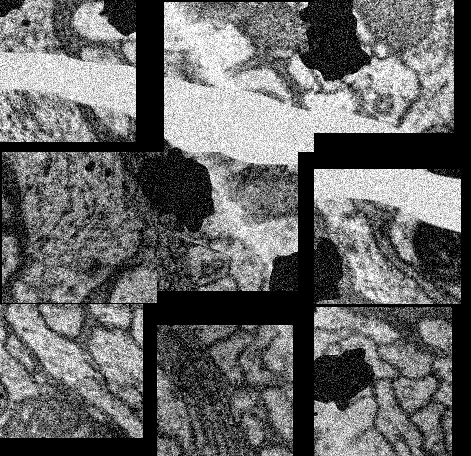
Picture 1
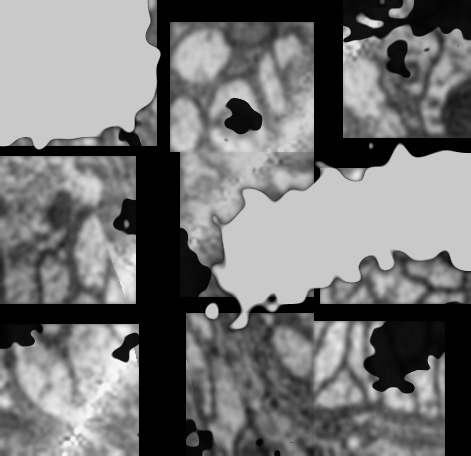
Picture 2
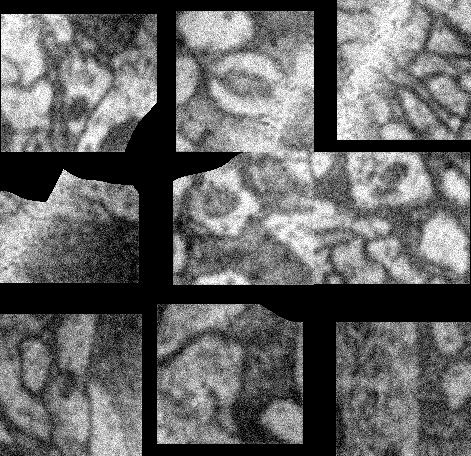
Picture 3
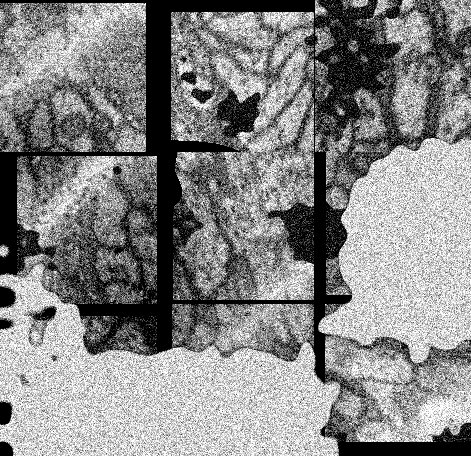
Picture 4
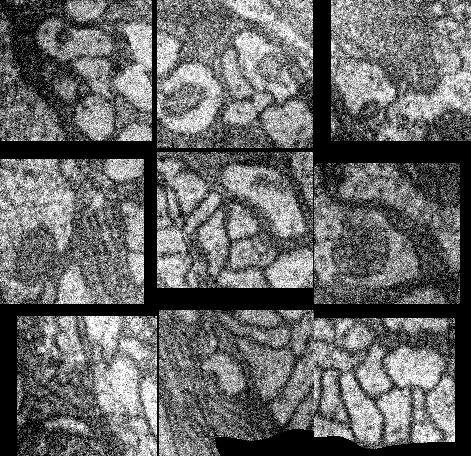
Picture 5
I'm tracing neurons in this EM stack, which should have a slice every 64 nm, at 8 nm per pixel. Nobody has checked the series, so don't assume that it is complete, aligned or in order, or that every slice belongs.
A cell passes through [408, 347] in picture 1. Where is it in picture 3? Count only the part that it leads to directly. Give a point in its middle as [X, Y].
[390, 252]

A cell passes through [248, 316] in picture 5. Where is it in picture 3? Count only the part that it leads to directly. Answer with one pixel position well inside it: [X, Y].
[452, 98]

